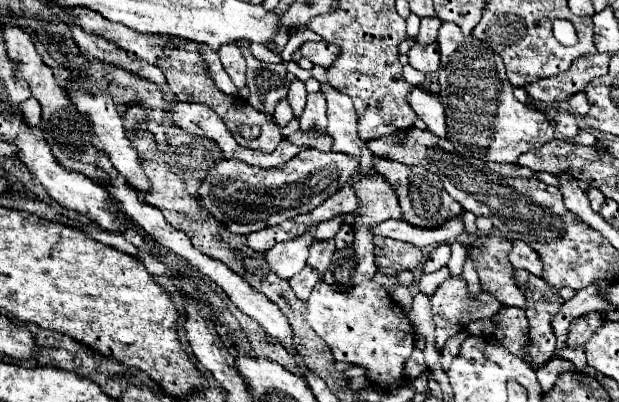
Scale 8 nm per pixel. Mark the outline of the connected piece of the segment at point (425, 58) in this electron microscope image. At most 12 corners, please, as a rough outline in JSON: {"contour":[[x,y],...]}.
{"contour":[[414,44],[408,62],[426,74],[440,68],[438,44]]}

